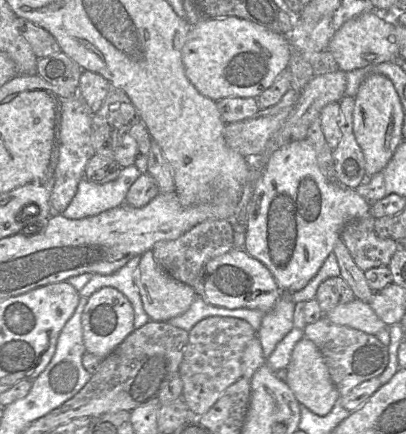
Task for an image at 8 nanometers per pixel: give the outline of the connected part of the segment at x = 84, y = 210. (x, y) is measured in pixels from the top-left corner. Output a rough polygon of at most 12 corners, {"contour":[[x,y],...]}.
{"contour":[[120,169],[105,184],[79,181],[68,219],[98,215],[125,203],[141,172]]}

